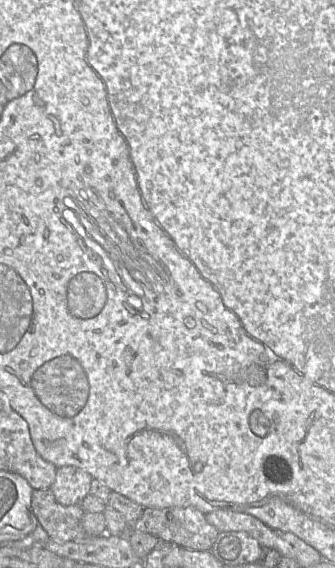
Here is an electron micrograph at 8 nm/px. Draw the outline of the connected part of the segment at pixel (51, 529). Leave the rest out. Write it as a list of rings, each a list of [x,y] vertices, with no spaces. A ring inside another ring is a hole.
[[[50,488],[33,489],[31,506],[38,523],[50,539],[57,542],[79,542],[89,537],[82,525],[82,506],[60,504]]]

